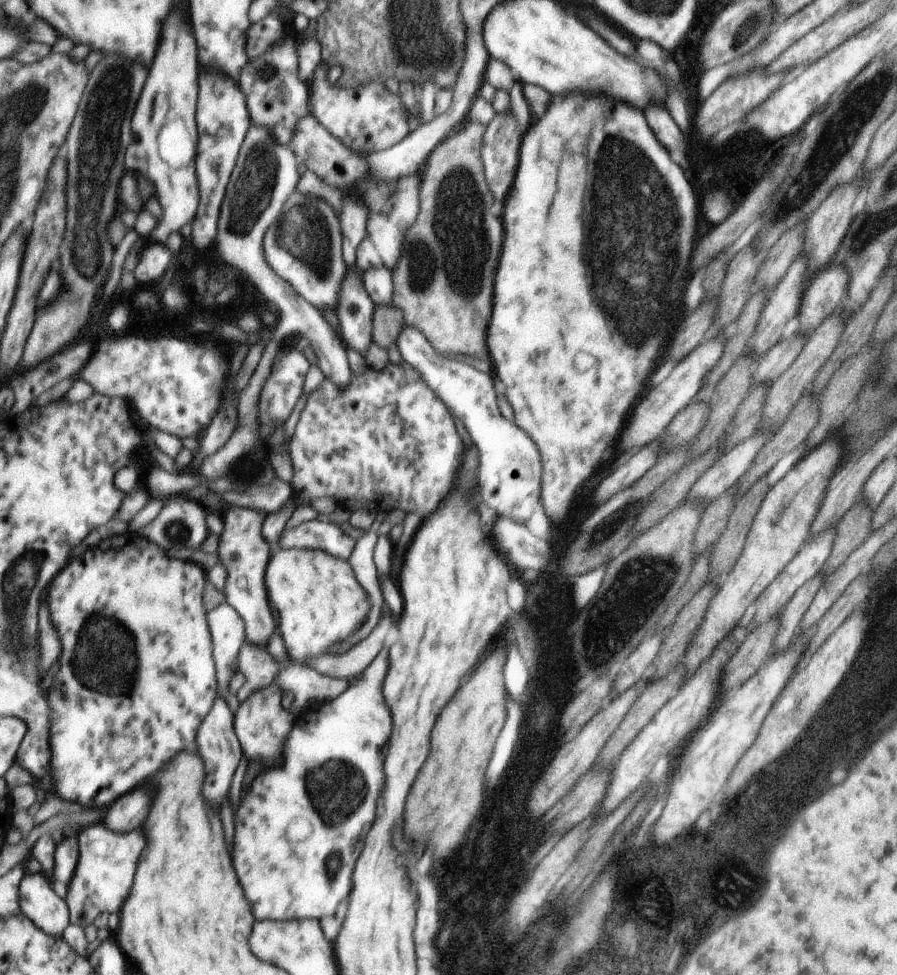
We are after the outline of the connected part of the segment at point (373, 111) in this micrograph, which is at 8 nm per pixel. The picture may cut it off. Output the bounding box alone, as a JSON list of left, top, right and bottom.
[311,61,410,156]

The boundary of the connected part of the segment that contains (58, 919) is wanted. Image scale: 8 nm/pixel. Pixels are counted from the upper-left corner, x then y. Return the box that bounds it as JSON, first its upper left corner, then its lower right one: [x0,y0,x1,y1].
[21,872,73,936]

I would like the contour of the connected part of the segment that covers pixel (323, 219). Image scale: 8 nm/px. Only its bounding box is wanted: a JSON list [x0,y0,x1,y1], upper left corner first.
[266,191,347,312]

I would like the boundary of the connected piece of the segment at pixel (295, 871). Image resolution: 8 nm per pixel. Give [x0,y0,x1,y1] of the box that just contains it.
[234,646,392,920]

